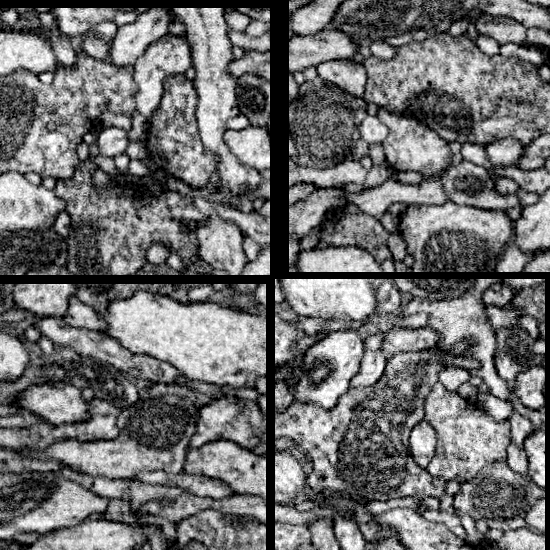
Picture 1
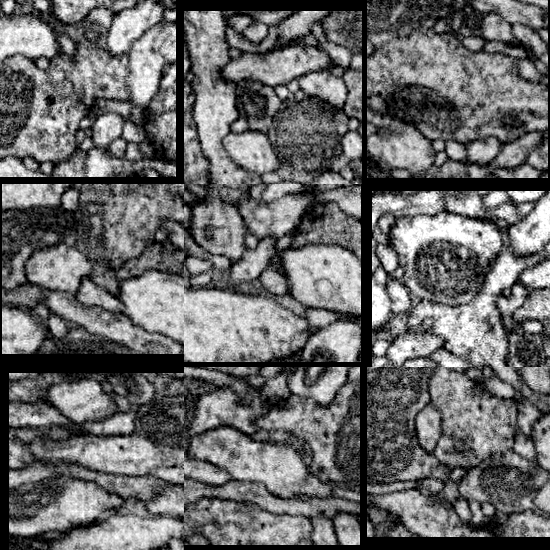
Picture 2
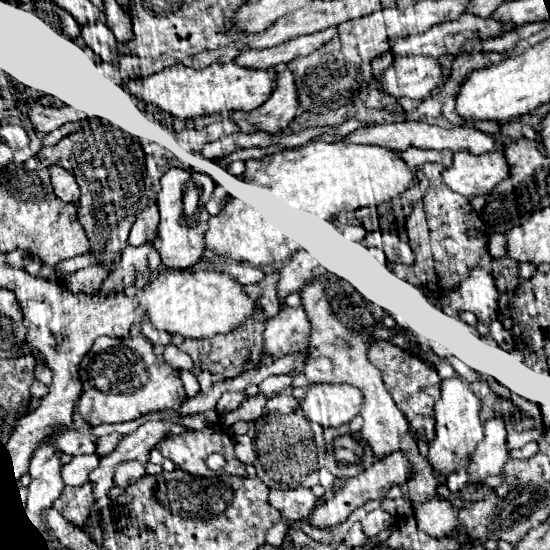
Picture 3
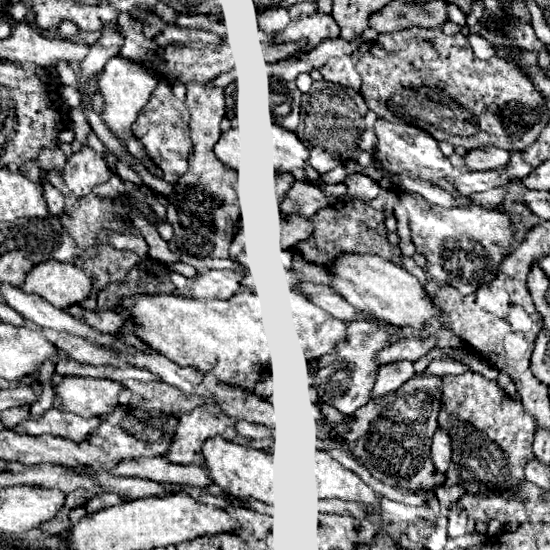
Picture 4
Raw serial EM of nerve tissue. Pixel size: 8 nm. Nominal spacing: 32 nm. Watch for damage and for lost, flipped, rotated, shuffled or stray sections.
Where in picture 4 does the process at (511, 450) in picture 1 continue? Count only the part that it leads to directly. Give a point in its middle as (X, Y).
(536, 472)

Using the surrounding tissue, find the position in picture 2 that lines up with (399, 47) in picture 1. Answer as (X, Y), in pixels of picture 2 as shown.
(384, 44)

